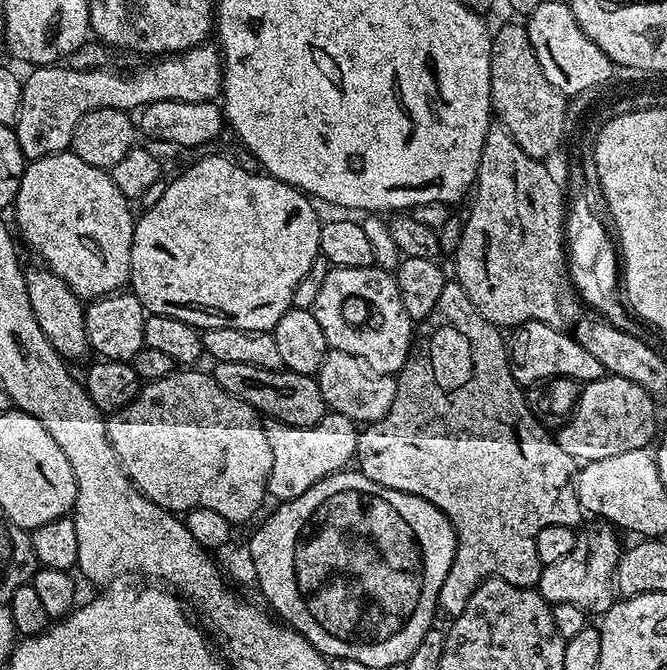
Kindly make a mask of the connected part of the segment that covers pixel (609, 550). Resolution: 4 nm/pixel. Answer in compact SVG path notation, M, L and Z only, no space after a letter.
M592 522L585 532L581 531L576 538L574 550L570 550L570 554L566 554L566 558L553 564L545 564L540 569L540 582L538 591L540 596L548 601L549 605L561 604L562 602L570 602L574 606L578 606L584 613L603 614L608 611L611 604L614 603L614 581L616 579L616 567L620 561L622 551L622 543L618 537L617 529L607 522Z

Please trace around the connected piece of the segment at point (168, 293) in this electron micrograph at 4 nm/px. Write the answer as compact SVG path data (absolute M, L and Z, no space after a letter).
M208 156L205 160L200 160L197 164L192 164L184 173L181 174L177 180L168 180L164 186L164 193L162 198L158 198L158 202L154 202L154 206L144 208L139 213L138 219L135 221L136 229L132 235L132 274L130 277L130 288L134 295L137 296L142 303L144 303L145 309L153 316L169 316L170 318L178 318L182 322L192 324L198 329L205 328L221 328L222 326L230 326L231 328L237 328L238 330L254 330L255 332L271 332L275 328L278 318L282 318L282 314L286 314L288 309L292 307L292 295L294 290L298 286L298 282L302 282L302 278L306 278L306 270L310 270L310 266L314 266L314 258L320 255L320 226L322 223L321 217L316 217L317 205L313 203L309 197L305 196L300 189L290 186L286 182L274 179L273 176L267 174L261 174L259 171L247 172L240 164L235 164L232 160L227 160L224 156Z

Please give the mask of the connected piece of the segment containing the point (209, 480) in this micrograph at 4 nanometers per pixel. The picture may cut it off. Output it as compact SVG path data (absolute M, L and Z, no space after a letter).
M173 370L167 376L157 380L149 380L140 389L140 393L120 412L111 413L107 417L108 437L114 446L114 450L120 459L120 465L126 470L126 474L134 482L134 486L146 498L150 498L158 506L162 506L167 512L177 514L187 514L193 508L205 508L214 510L217 514L222 514L232 526L244 524L260 507L268 496L268 479L270 470L274 466L274 454L270 454L270 441L266 438L264 429L264 420L259 412L255 412L246 402L234 398L234 394L226 394L222 386L207 371L196 372L200 370Z

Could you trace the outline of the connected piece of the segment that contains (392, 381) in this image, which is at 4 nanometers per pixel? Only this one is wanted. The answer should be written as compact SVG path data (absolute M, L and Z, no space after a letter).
M329 348L320 371L315 375L322 390L325 405L331 411L355 420L357 425L367 426L381 420L390 410L396 393L396 376L374 370L362 358L354 358L337 348Z

